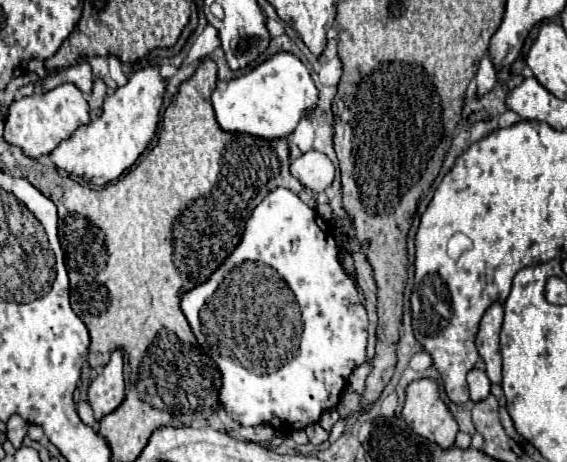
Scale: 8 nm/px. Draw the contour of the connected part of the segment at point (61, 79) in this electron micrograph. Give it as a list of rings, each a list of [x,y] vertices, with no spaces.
[[[80,61],[76,65],[66,67],[64,71],[54,71],[46,79],[42,79],[42,87],[48,91],[60,83],[74,83],[84,95],[90,95],[92,91],[92,67],[86,61]]]

